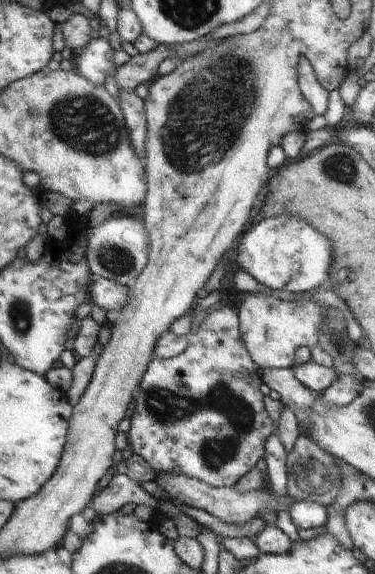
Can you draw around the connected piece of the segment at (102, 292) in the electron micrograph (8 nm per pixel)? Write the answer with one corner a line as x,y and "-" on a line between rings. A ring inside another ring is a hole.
92,277
89,285
90,303
102,307
105,311
123,309
129,303
129,285
119,285
102,277

